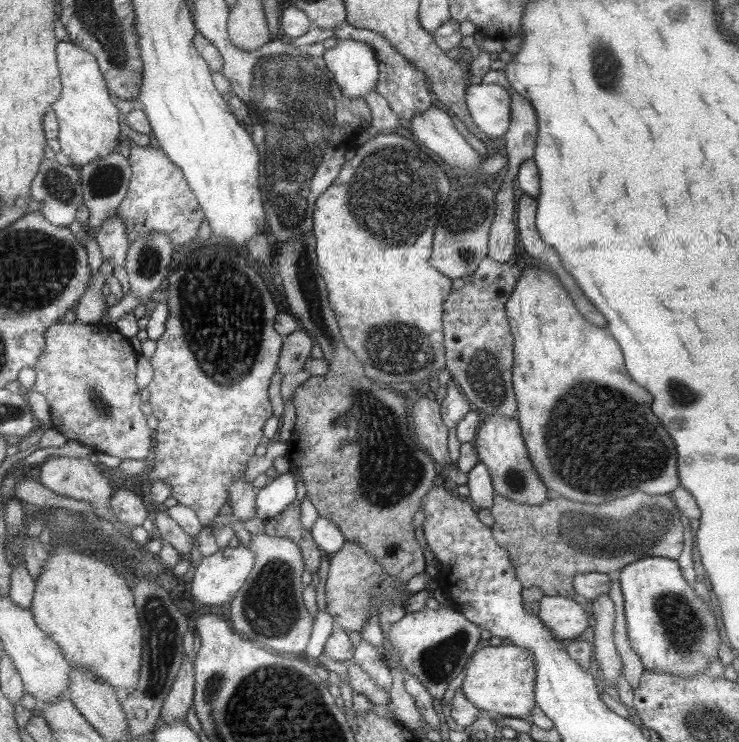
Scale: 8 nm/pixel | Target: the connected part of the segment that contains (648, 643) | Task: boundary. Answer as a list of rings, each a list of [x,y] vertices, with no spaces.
[[[663,557],[642,558],[615,573],[624,600],[629,647],[641,659],[643,670],[686,678],[703,669],[717,656],[719,636],[711,606],[705,604],[683,578],[677,561]]]

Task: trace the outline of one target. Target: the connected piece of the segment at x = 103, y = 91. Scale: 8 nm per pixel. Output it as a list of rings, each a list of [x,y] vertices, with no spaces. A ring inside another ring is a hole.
[[[57,42],[57,66],[60,68],[60,82],[63,84],[59,99],[51,109],[58,122],[57,140],[60,151],[67,155],[71,164],[80,167],[113,152],[119,134],[119,114],[111,104],[101,70],[97,70],[96,57],[73,42]]]

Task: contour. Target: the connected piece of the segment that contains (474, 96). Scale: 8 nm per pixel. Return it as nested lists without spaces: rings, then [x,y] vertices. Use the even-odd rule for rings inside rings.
[[[467,84],[465,102],[475,126],[485,136],[504,136],[511,124],[511,92],[499,84]]]

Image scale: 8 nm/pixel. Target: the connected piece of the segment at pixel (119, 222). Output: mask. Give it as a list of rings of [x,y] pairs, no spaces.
[[[111,215],[99,226],[94,235],[101,258],[111,266],[124,267],[130,240],[126,236],[124,220]]]

